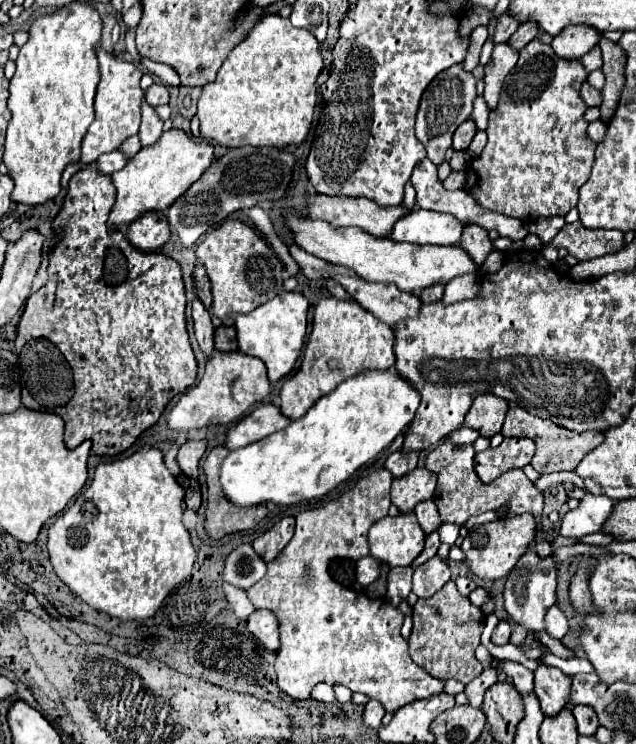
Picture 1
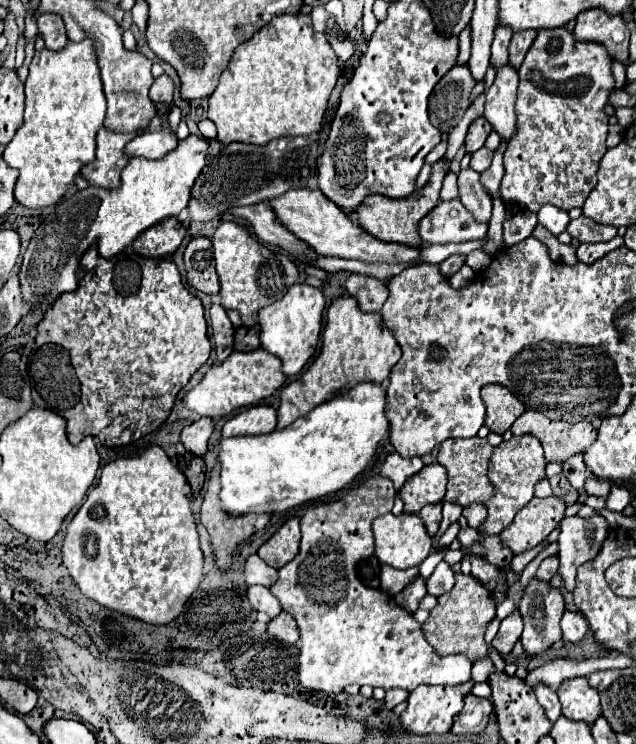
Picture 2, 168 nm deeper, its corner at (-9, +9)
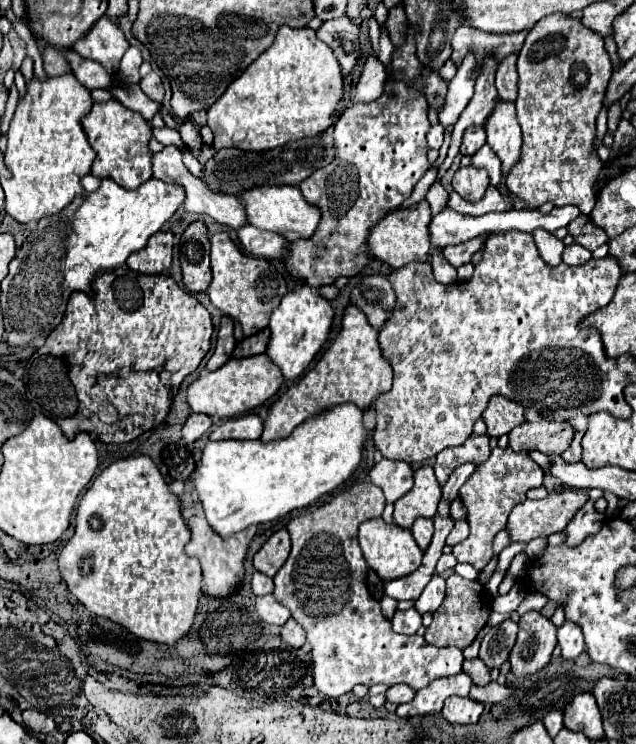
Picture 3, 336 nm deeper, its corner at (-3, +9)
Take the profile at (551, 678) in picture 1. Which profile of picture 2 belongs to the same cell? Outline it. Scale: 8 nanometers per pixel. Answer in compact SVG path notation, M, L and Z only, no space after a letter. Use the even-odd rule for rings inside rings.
M572 678L562 682L558 698L562 702L562 716L568 720L582 720L592 726L602 714L600 696L586 678Z

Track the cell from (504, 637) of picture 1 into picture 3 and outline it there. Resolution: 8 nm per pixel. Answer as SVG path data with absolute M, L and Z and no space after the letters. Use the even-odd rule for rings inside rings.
M504 620L498 626L492 626L480 646L480 660L488 666L488 668L496 668L502 666L502 662L508 660L510 650L516 642L516 632L518 632L518 624L512 620Z

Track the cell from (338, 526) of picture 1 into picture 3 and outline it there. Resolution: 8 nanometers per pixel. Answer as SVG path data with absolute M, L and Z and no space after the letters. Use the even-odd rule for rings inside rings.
M358 482L334 496L332 502L288 522L292 552L274 576L272 594L306 630L306 642L312 648L314 686L330 698L348 694L356 684L408 684L420 690L432 680L462 672L462 650L454 646L436 648L418 634L396 634L366 586L370 574L358 544L358 526L382 516L384 504L386 500L378 486Z

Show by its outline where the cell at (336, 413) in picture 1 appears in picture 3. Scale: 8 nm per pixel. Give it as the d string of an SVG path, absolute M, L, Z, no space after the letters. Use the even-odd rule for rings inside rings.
M348 402L348 404L330 406L326 408L326 412L322 410L314 418L308 418L306 422L302 422L302 426L296 426L288 438L270 440L270 442L262 442L262 440L208 442L202 450L202 464L192 474L194 488L204 506L208 524L220 536L232 536L250 524L270 522L286 516L296 508L304 508L316 502L324 494L336 490L354 474L354 470L362 460L362 444L366 436L368 430L362 424L362 408Z

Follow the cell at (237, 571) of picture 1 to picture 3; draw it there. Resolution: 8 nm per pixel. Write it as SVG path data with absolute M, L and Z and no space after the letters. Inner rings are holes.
M254 572L254 576L252 576L252 592L256 594L256 596L260 596L260 594L270 594L274 590L274 584L272 584L272 578L268 578L266 574L262 574L262 572Z

